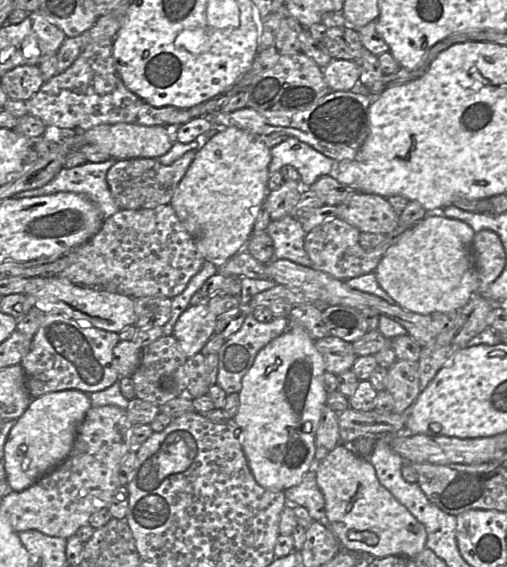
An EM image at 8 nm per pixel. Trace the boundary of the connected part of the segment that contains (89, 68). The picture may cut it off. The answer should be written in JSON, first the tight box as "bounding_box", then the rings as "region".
{"bounding_box":[26,40,191,132],"region":[[[113,40],[95,41],[84,48],[72,65],[60,74],[45,81],[40,89],[26,101],[28,114],[33,115],[45,126],[73,129],[76,132],[88,130],[100,124],[132,123],[146,126],[163,125],[172,129],[191,119],[187,109],[174,106],[154,107],[132,93],[119,77],[113,58]]]}

